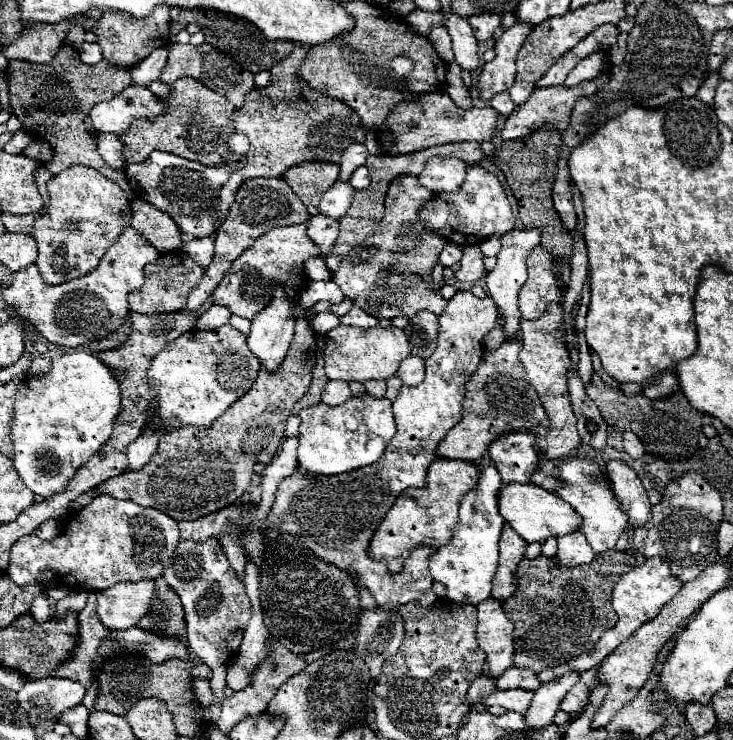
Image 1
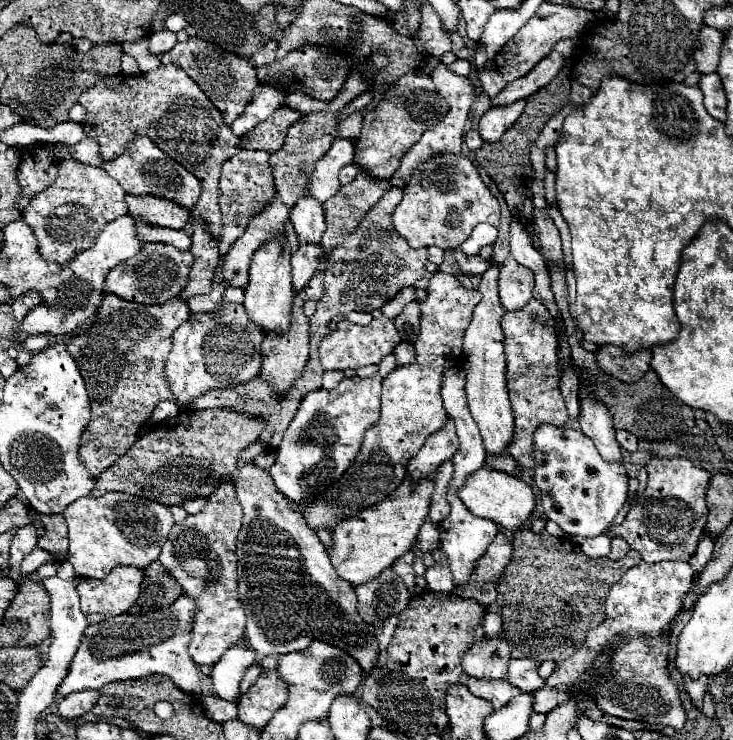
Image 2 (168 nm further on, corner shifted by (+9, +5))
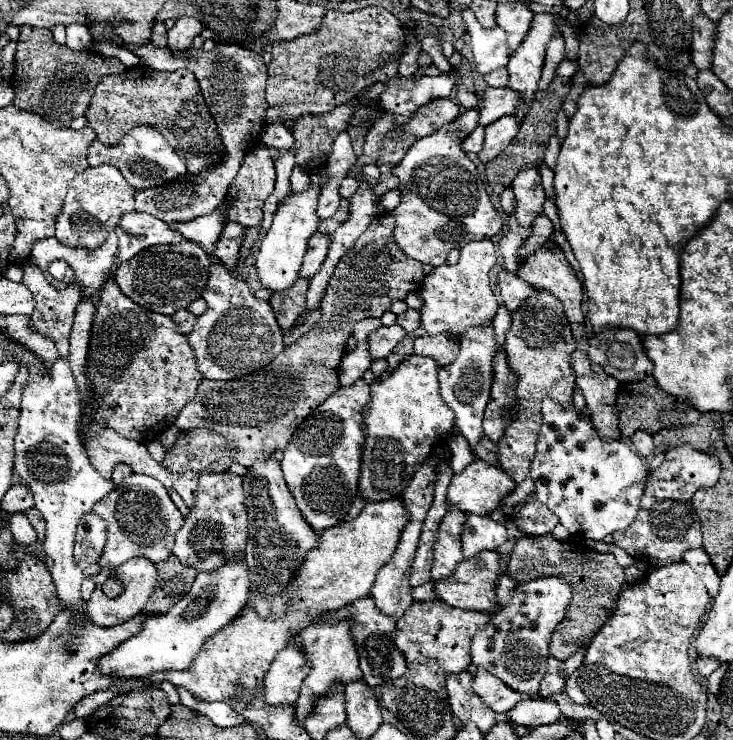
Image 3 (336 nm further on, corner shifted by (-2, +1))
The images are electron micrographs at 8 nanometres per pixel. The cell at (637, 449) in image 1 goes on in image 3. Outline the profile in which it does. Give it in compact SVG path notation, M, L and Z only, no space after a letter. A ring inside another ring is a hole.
M638 430L632 438L630 438L630 444L632 444L632 448L640 454L640 456L650 456L652 454L652 450L654 450L654 440L652 440L652 436L648 434L648 432L642 432L642 430Z

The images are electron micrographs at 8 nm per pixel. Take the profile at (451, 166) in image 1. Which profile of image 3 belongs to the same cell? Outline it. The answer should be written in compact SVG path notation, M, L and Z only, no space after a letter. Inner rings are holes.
M398 188L386 192L386 194L380 198L380 208L382 208L382 212L392 210L392 208L398 206L398 204L400 204L400 190L398 190Z

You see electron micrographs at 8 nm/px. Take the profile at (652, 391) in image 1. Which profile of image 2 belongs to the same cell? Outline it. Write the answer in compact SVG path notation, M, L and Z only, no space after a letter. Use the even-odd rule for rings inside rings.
M599 346L597 354L597 364L599 368L621 380L621 382L637 382L645 370L649 370L649 362L651 362L651 350L641 350L641 352L635 352L635 354L627 354L623 348L617 348L617 346Z

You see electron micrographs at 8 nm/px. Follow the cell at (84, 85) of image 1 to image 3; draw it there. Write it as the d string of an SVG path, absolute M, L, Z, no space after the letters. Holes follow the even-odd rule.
M22 26L20 38L18 38L18 52L16 52L16 72L12 76L12 86L14 86L14 106L22 110L36 112L44 116L52 126L56 128L70 128L70 122L78 116L86 114L86 108L90 104L90 98L94 94L94 88L104 76L110 74L122 74L126 66L118 58L108 58L102 56L94 50L70 50L68 46L56 44L52 30L48 28L36 28L36 26Z

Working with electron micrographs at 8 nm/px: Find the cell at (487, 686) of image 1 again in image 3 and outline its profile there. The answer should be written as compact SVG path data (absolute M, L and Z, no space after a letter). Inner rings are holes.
M552 576L550 578L536 578L536 580L526 582L524 586L516 586L510 606L498 608L492 614L492 620L488 622L488 626L482 628L482 632L476 632L476 636L472 638L472 664L488 670L490 674L494 674L496 678L500 678L504 684L508 684L510 688L514 688L520 694L538 696L538 686L540 686L540 680L546 672L546 660L550 656L548 654L550 634L554 632L556 624L564 618L564 612L566 612L570 598L572 598L572 590L570 590L568 582L560 580L560 578L552 578Z

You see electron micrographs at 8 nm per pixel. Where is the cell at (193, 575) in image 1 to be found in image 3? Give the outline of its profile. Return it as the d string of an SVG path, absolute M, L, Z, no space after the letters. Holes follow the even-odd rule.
M204 474L196 490L196 504L184 520L182 530L176 534L172 554L184 564L198 572L214 572L232 560L244 560L244 546L248 536L248 514L246 498L242 488L242 476L224 474Z

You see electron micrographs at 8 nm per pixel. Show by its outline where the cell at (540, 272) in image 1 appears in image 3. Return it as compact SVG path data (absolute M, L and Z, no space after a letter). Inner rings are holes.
M502 270L498 274L498 286L500 286L500 296L504 306L510 312L516 312L534 292L534 288L530 284L524 284L524 280L520 280L516 274Z

